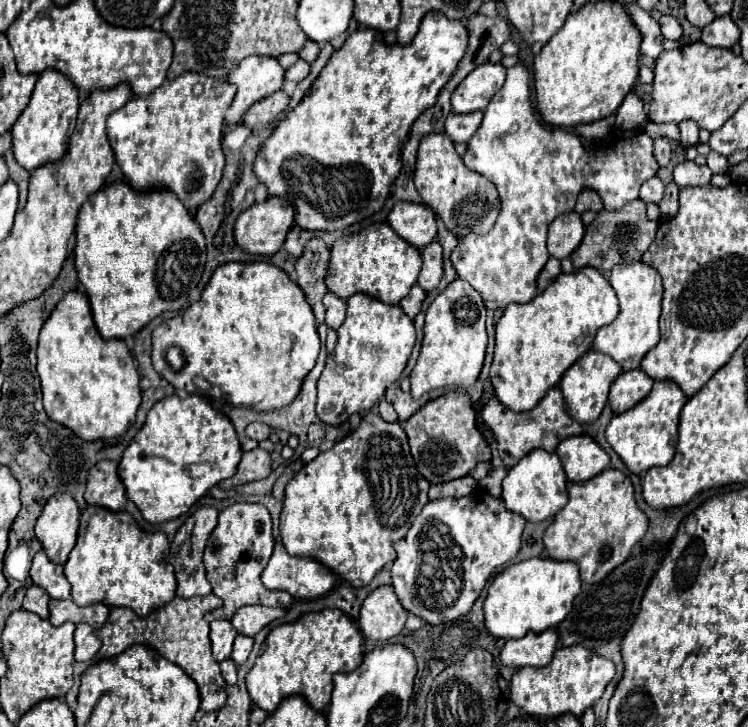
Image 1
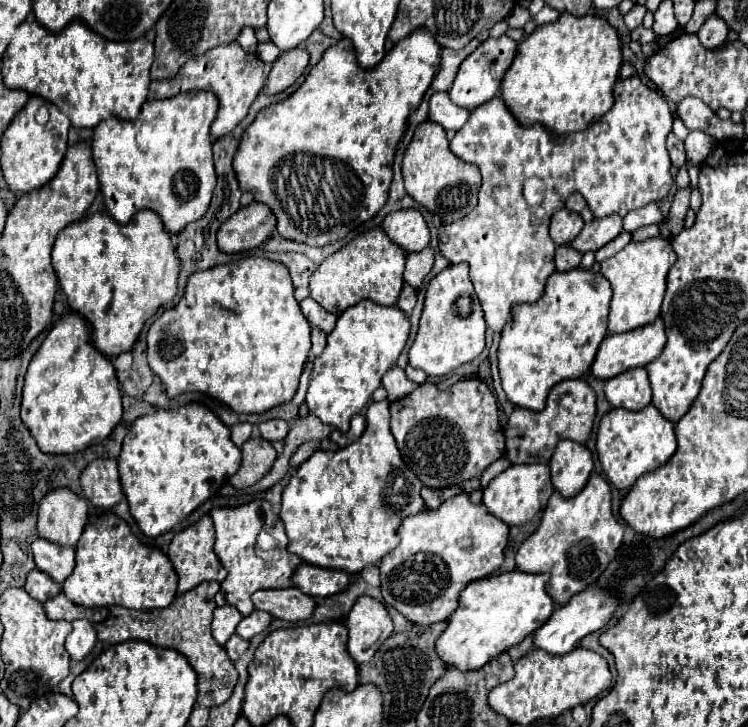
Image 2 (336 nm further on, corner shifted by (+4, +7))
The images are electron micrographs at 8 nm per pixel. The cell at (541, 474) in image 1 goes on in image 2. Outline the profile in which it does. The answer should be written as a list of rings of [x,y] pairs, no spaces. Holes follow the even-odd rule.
[[[532,463],[532,465],[510,465],[506,471],[502,471],[500,475],[496,475],[490,485],[484,489],[484,505],[488,507],[488,511],[498,517],[500,521],[504,521],[506,525],[522,525],[528,523],[536,513],[540,513],[546,505],[546,499],[542,501],[538,491],[546,487],[548,495],[552,495],[554,487],[550,481],[550,469],[548,465],[542,463]]]

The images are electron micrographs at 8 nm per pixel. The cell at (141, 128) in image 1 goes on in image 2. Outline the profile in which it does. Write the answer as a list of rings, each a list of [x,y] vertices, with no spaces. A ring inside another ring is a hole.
[[[186,91],[170,99],[146,101],[142,105],[140,115],[134,121],[108,117],[96,127],[76,127],[94,130],[91,149],[94,153],[94,163],[98,167],[100,191],[104,195],[106,209],[114,217],[114,221],[128,223],[136,211],[152,209],[162,217],[166,231],[174,235],[180,233],[180,229],[184,229],[188,223],[198,221],[206,213],[216,187],[212,139],[210,139],[210,125],[216,117],[216,111],[218,111],[218,97],[214,93]]]

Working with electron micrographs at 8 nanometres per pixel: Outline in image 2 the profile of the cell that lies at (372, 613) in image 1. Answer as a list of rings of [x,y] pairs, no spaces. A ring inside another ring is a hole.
[[[362,595],[346,619],[348,627],[348,653],[356,663],[368,661],[380,643],[384,643],[392,631],[394,623],[388,609],[374,597]]]

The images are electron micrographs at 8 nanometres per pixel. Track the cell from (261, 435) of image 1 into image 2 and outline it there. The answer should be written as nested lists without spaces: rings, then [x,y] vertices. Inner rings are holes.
[[[270,419],[258,425],[260,433],[264,439],[268,441],[284,441],[284,437],[288,435],[288,425],[284,419]]]

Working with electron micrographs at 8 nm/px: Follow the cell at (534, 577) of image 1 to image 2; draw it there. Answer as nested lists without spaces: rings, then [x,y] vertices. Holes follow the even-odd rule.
[[[514,569],[472,581],[464,589],[464,595],[460,595],[460,605],[456,613],[452,613],[448,629],[442,633],[440,641],[436,641],[440,659],[450,667],[480,669],[480,665],[500,655],[500,651],[506,651],[540,629],[554,611],[548,579],[548,575],[532,575]]]

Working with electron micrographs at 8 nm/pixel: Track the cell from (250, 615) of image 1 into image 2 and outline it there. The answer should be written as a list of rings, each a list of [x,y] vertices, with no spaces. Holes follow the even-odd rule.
[[[294,587],[256,591],[252,595],[252,603],[254,609],[266,611],[274,619],[284,619],[284,621],[304,621],[312,615],[312,609],[316,605],[312,597]]]

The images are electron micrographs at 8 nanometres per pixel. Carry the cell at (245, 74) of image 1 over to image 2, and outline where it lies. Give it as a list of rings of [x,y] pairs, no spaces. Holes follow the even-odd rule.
[[[238,43],[218,45],[216,49],[210,49],[204,57],[196,57],[188,61],[188,65],[180,69],[176,81],[152,81],[148,99],[168,99],[182,91],[192,91],[192,89],[212,91],[220,101],[220,109],[212,129],[212,137],[218,139],[230,133],[246,117],[252,101],[258,97],[258,93],[264,87],[264,79],[266,79],[266,65],[258,55],[246,53]]]

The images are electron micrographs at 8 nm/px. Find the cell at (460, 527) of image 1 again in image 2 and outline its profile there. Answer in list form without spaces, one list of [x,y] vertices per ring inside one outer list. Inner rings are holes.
[[[460,493],[438,509],[422,509],[398,527],[400,545],[380,561],[382,597],[416,625],[432,625],[450,619],[464,585],[492,575],[504,561],[508,525],[492,517],[484,503],[472,503]]]

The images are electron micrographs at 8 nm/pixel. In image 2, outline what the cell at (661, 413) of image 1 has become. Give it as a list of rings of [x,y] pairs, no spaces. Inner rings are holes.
[[[652,403],[640,411],[626,411],[622,407],[610,409],[598,425],[596,451],[602,469],[612,481],[612,485],[620,491],[628,491],[628,487],[632,487],[640,475],[658,469],[674,455],[676,451],[674,423],[666,419]]]

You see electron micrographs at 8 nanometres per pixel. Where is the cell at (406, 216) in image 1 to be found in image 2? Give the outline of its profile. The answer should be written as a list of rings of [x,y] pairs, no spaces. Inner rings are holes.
[[[400,209],[400,211],[388,213],[384,217],[382,229],[406,253],[422,251],[430,243],[428,225],[426,225],[426,221],[418,209]]]

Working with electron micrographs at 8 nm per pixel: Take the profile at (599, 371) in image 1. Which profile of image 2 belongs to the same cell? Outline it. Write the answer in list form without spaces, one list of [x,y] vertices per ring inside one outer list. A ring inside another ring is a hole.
[[[656,319],[652,325],[646,325],[646,327],[628,331],[628,333],[606,335],[600,349],[598,349],[598,353],[596,353],[596,359],[590,367],[590,375],[596,377],[596,379],[608,381],[608,379],[612,379],[612,377],[616,377],[616,375],[620,375],[628,369],[644,367],[662,353],[664,343],[666,343],[666,333],[664,333],[664,321],[662,319]]]

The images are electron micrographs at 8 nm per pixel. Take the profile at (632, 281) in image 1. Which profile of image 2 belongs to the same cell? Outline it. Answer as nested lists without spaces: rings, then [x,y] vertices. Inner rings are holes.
[[[652,237],[646,241],[630,241],[622,251],[608,257],[600,265],[600,273],[612,283],[612,303],[610,303],[610,317],[608,317],[608,331],[610,333],[624,333],[632,331],[642,325],[650,325],[660,315],[662,297],[666,291],[666,275],[668,269],[674,265],[676,253],[668,239]]]

